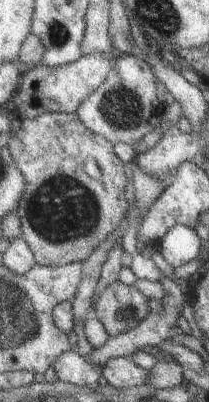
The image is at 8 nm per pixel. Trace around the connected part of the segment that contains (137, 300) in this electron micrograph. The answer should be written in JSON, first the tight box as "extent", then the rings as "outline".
{"extent":[94,281,153,336],"outline":[[[117,281],[96,297],[94,308],[109,335],[118,336],[135,329],[153,313],[149,300],[151,297],[147,297],[136,284],[125,285]]]}

